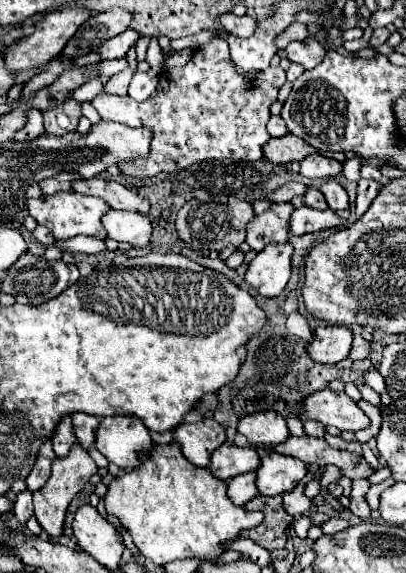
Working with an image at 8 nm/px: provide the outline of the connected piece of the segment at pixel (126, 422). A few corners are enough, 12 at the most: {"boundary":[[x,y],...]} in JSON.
{"boundary":[[137,417],[101,419],[95,447],[131,471],[149,459],[149,429]]}

